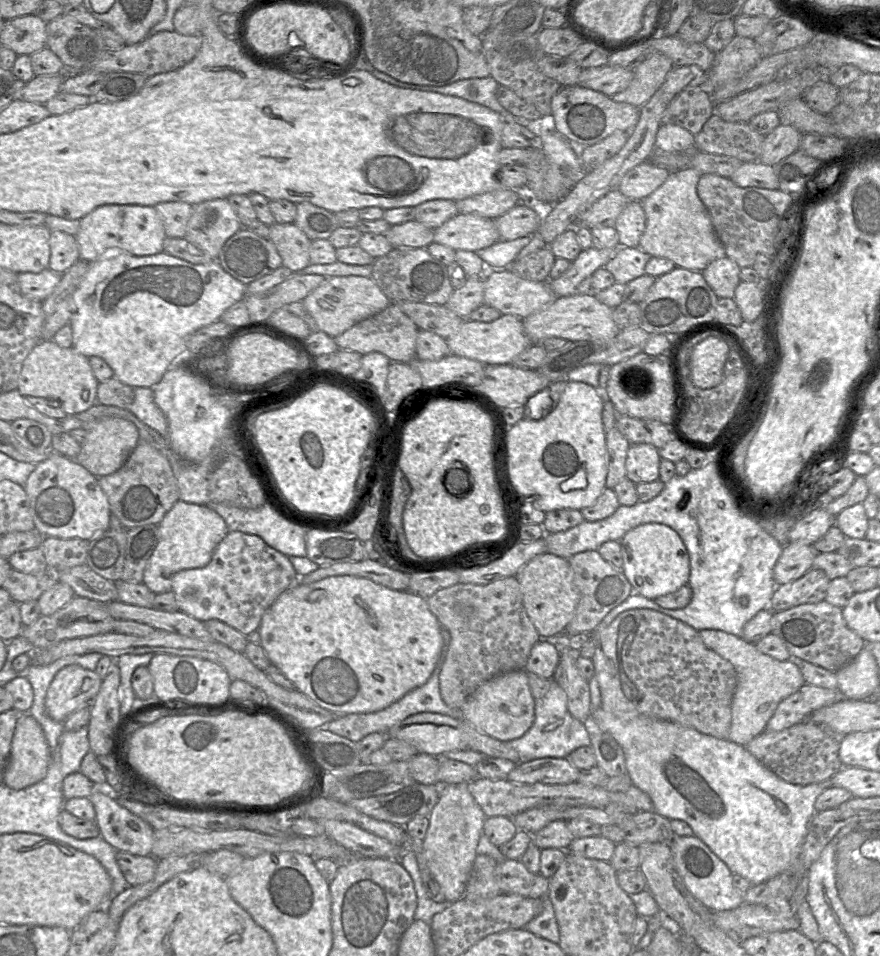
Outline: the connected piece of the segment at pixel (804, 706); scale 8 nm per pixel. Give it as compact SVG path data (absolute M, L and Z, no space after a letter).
M805 684L778 704L765 731L778 732L803 722L812 712L833 704L840 698L844 697L838 690Z

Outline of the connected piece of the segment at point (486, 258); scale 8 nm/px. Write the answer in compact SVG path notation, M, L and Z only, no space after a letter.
M532 236L515 240L499 240L495 244L476 251L488 270L509 268L518 253L531 241Z

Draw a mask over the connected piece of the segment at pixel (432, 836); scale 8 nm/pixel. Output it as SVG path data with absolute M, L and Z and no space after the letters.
M468 783L440 785L440 797L429 815L429 828L422 842L428 868L440 884L445 901L454 903L464 897L477 856L486 815L468 790Z

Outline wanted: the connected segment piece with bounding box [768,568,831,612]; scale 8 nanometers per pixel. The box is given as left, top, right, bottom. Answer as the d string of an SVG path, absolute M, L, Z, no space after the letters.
M812 568L798 580L777 586L768 608L780 612L824 601L830 581L823 570Z

